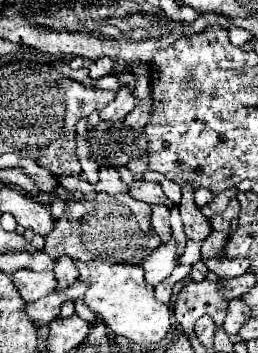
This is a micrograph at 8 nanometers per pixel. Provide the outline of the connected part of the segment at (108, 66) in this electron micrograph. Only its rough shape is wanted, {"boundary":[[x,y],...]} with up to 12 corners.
{"boundary":[[100,58],[88,62],[90,76],[112,74],[112,60]]}

